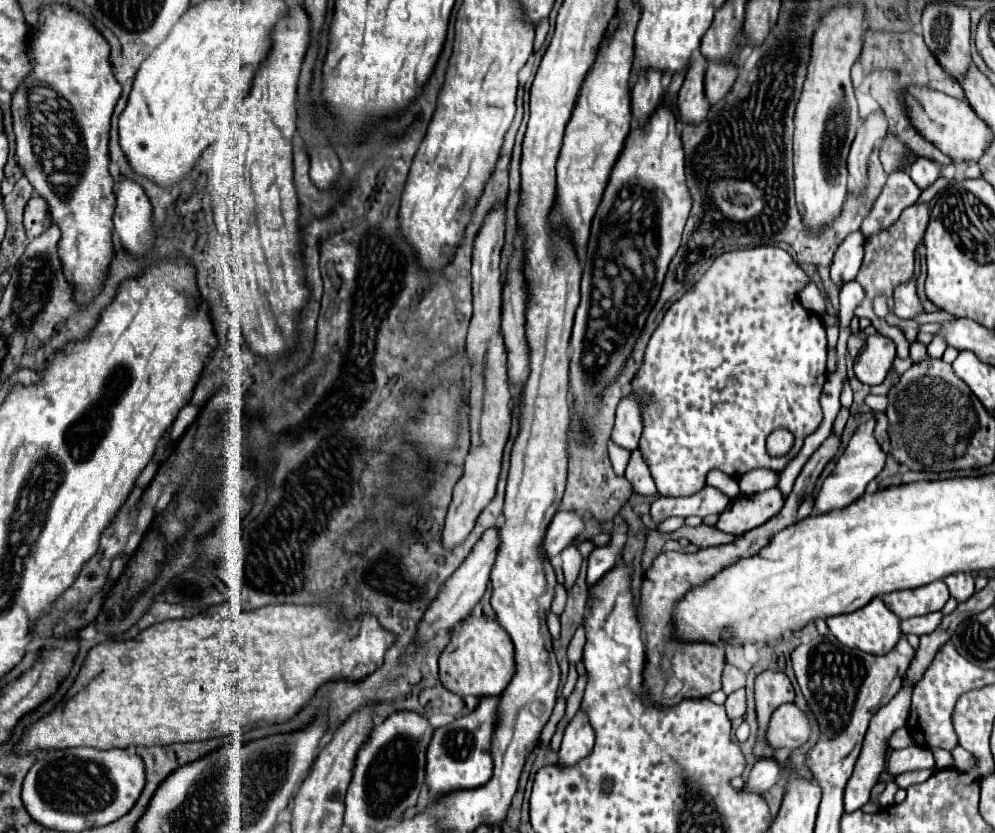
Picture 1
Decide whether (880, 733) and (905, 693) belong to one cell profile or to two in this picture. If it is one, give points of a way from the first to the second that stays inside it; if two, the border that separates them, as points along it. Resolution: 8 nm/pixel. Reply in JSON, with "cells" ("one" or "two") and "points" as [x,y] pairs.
{"cells":"one","points":[[883,733]]}

